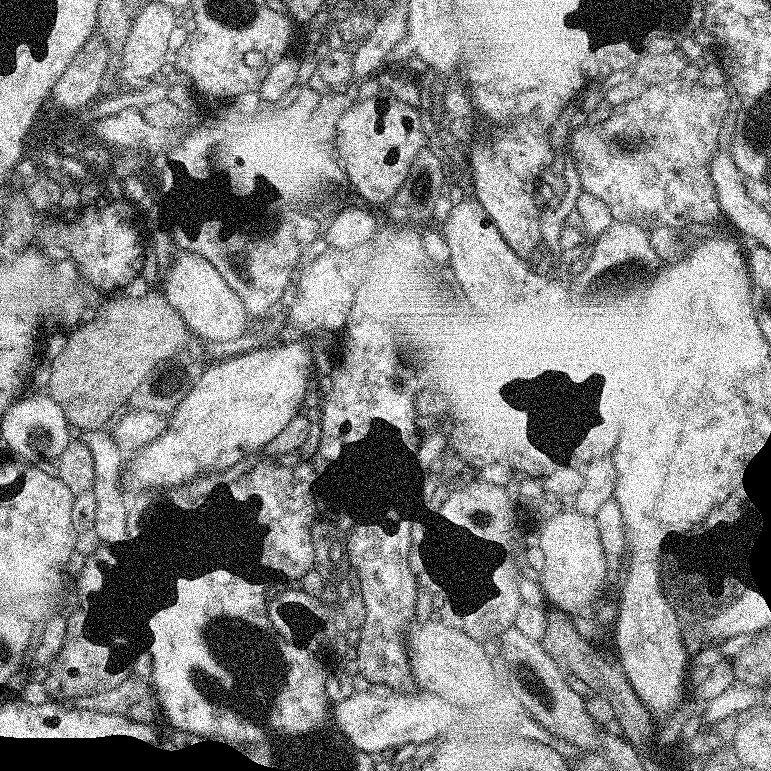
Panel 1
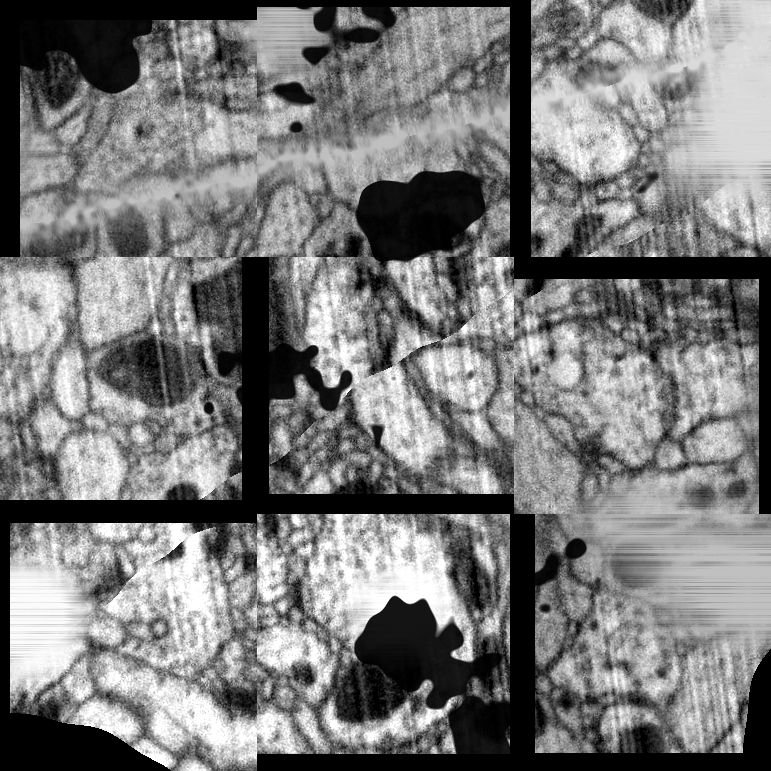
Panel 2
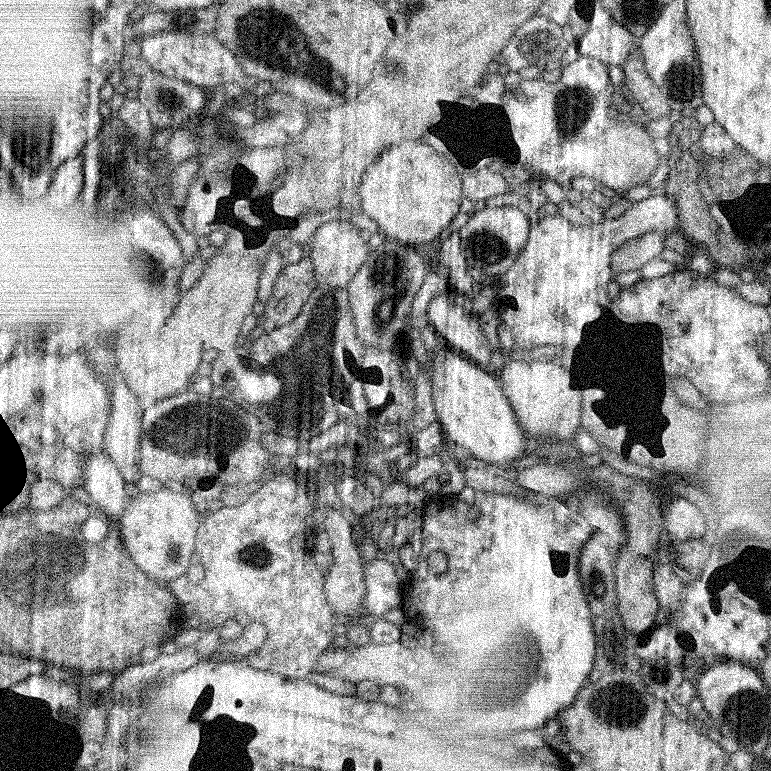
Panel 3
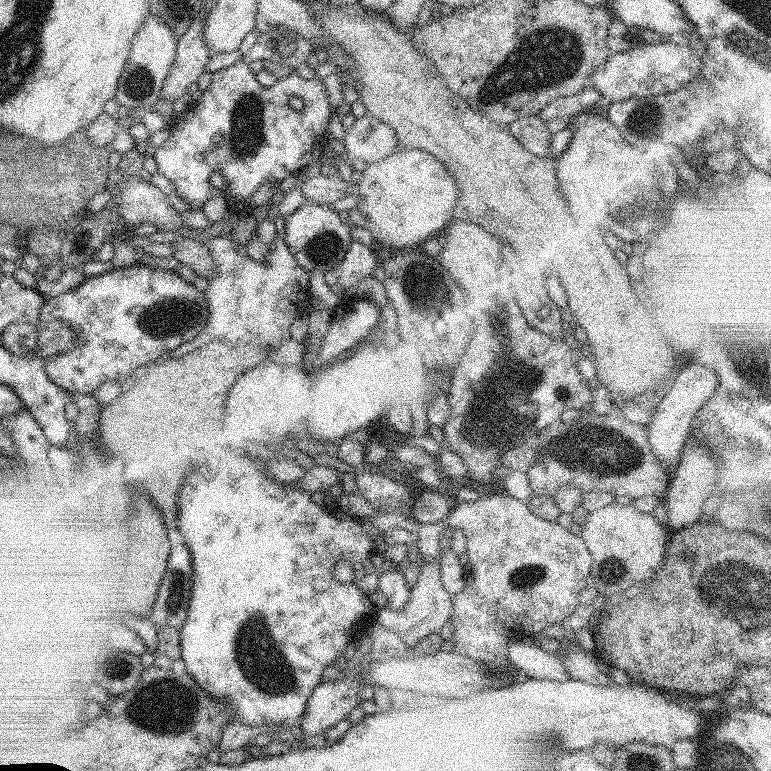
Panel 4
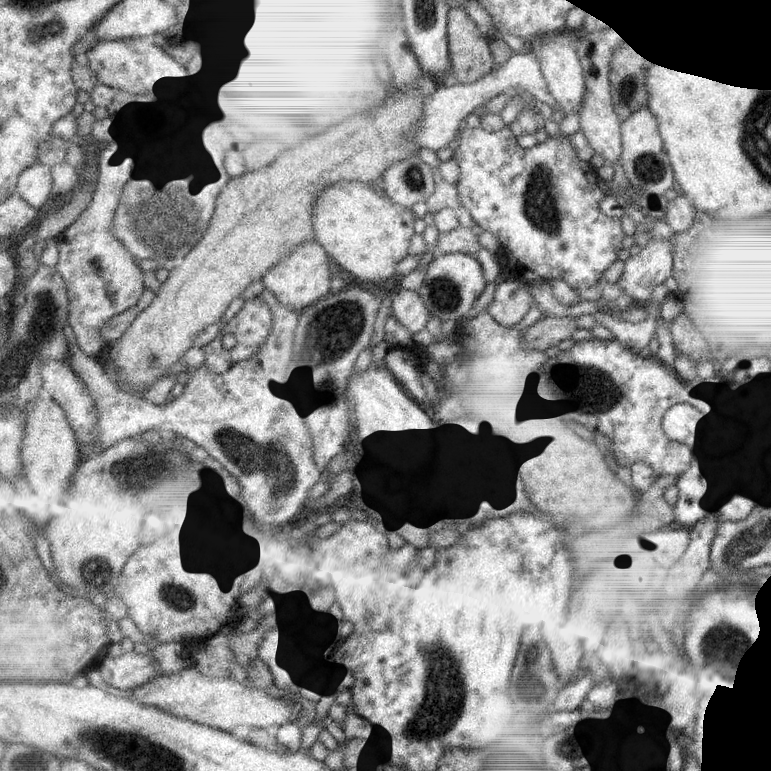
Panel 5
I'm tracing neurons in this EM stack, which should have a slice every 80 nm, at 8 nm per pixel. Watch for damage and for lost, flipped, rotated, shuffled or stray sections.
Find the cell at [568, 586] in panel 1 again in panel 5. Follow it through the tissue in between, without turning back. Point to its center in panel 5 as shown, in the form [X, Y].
[90, 549]

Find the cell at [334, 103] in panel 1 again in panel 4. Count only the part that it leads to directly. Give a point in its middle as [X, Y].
[322, 190]

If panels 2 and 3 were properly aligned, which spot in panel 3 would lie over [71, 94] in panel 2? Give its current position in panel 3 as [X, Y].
[52, 162]

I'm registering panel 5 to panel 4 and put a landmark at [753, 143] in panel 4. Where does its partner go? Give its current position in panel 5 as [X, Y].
[50, 141]

